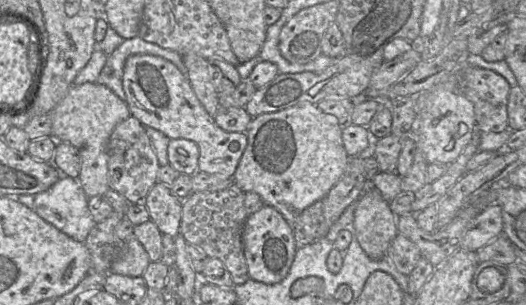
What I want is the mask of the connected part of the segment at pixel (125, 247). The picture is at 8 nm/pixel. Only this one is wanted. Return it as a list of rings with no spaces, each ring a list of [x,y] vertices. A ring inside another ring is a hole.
[[[134,237],[122,243],[119,256],[113,261],[110,273],[129,277],[142,276],[151,260],[142,244]]]

